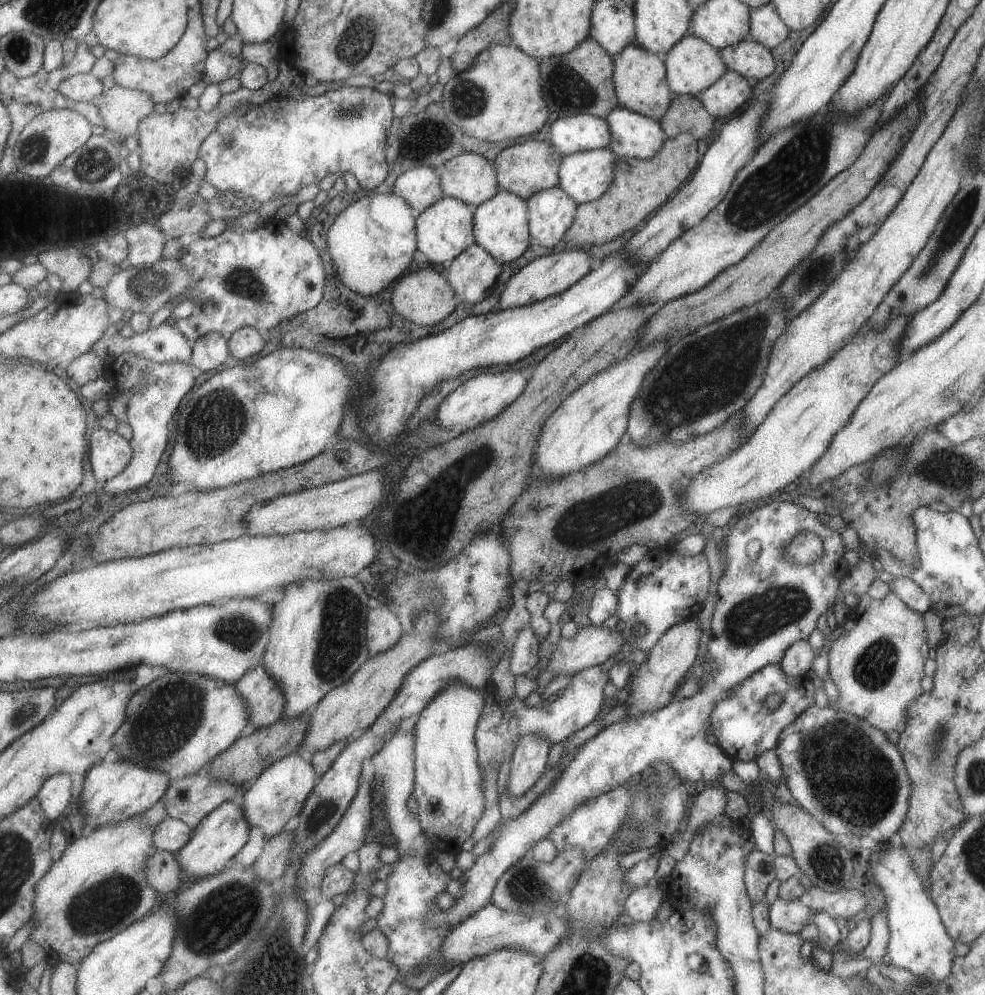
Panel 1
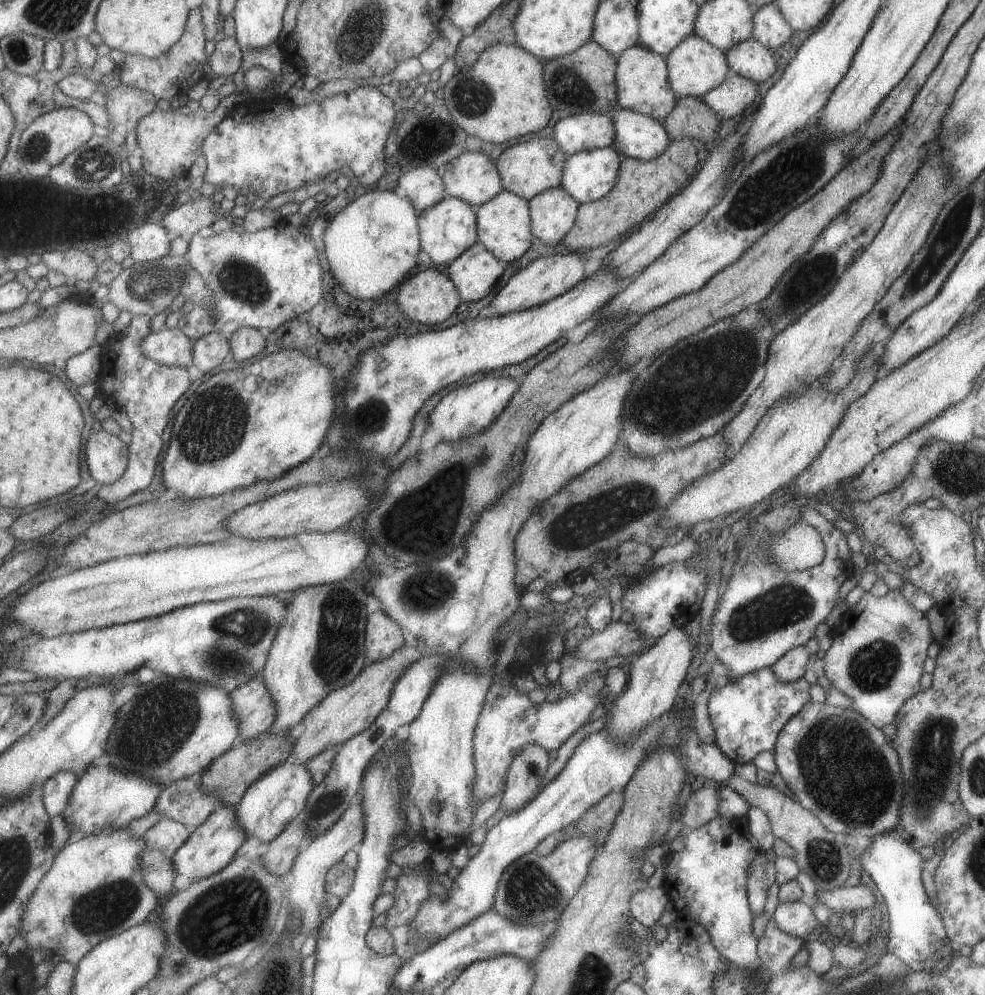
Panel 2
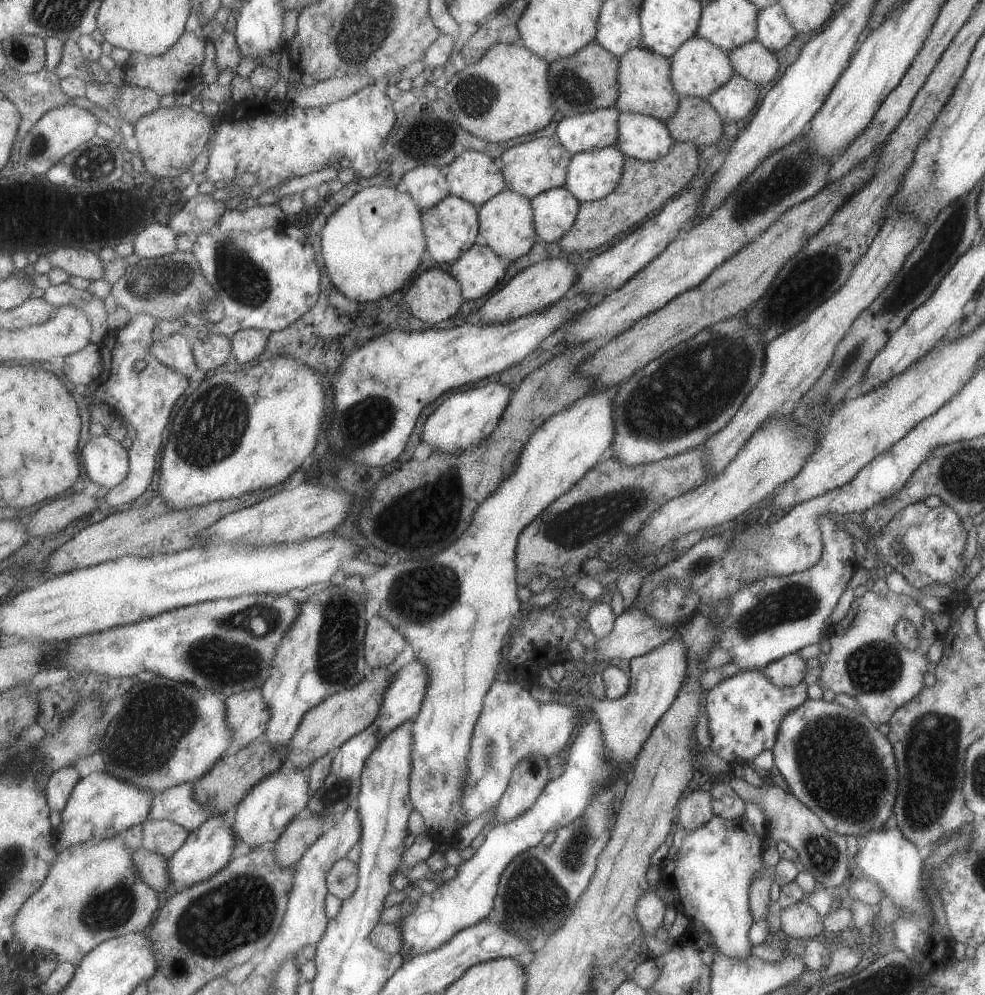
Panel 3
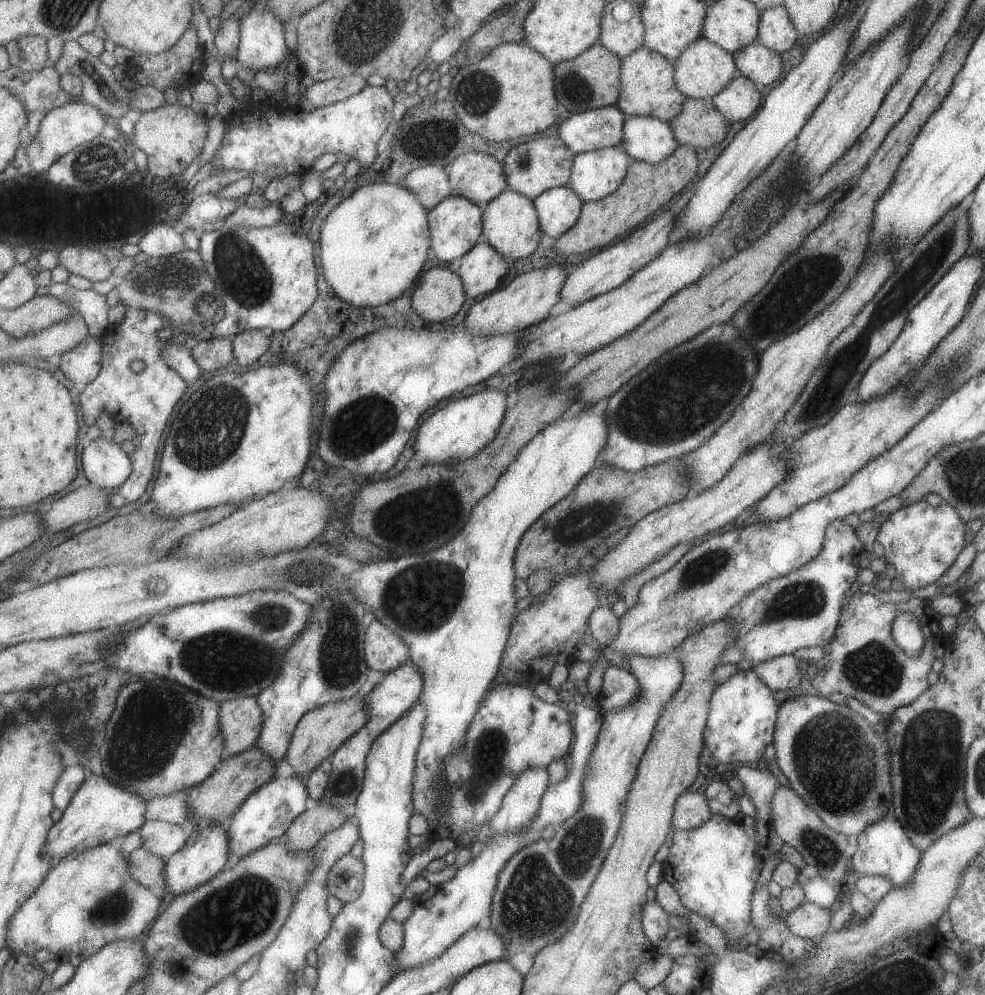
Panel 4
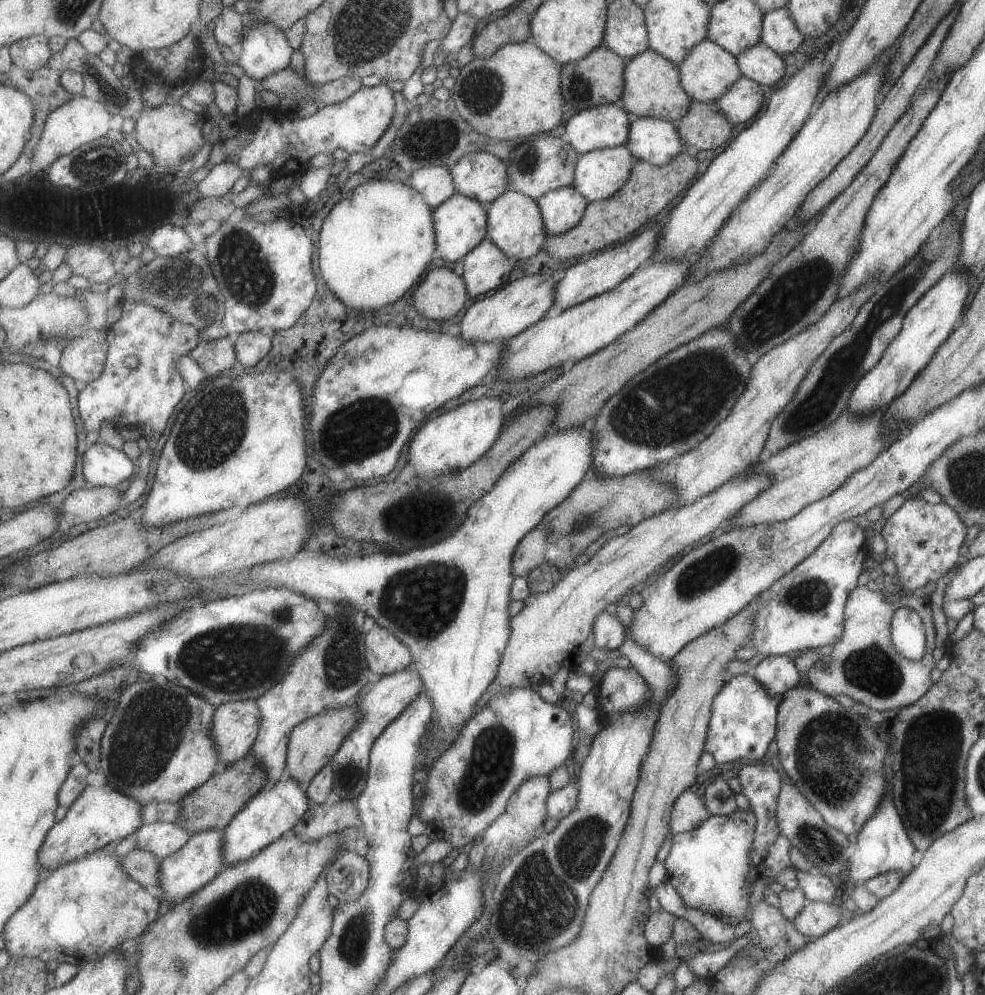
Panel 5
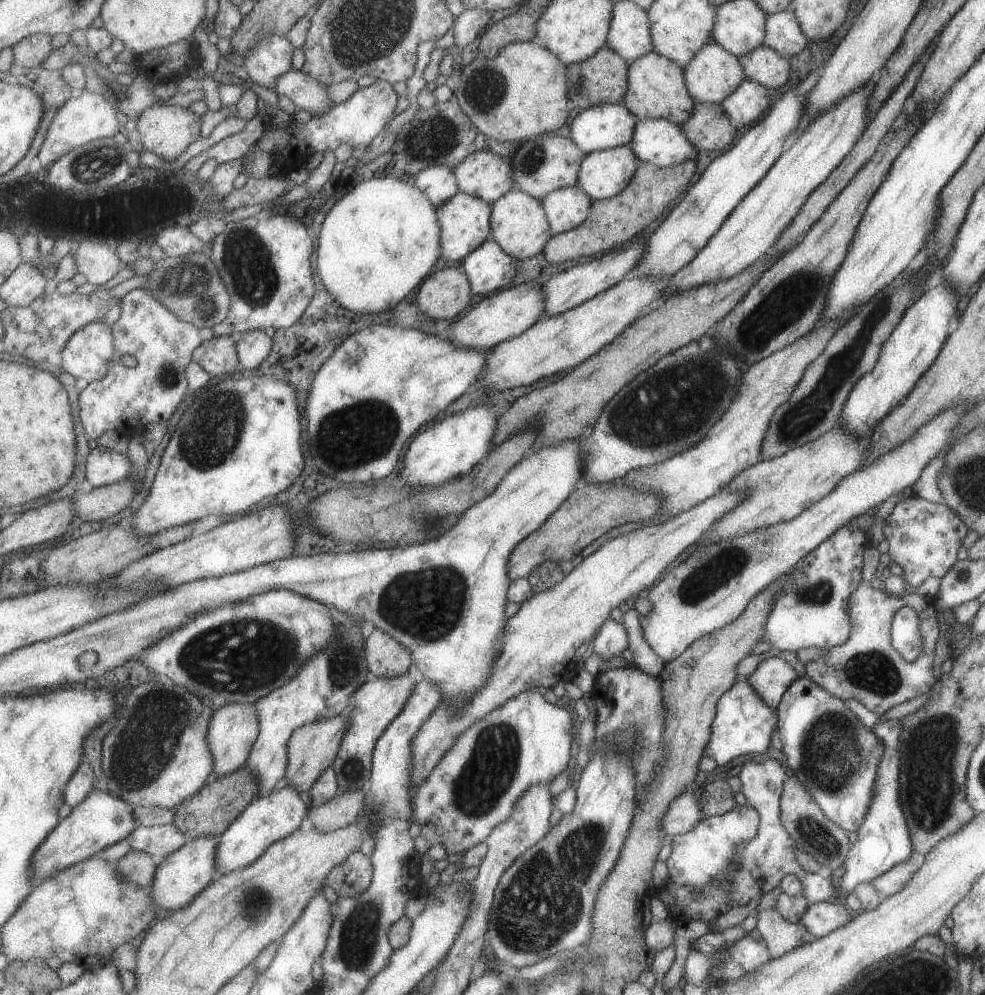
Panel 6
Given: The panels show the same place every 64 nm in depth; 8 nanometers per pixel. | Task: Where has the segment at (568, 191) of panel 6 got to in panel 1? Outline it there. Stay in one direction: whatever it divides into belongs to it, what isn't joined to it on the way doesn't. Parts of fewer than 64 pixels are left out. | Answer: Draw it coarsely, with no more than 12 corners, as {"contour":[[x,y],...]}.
{"contour":[[560,186],[527,202],[532,238],[555,248],[578,202]]}

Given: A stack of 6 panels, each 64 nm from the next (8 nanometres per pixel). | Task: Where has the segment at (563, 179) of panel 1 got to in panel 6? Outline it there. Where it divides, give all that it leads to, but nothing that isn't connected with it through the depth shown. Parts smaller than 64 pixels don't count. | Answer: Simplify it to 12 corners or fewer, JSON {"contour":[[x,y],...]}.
{"contour":[[628,144],[593,151],[578,184],[615,197],[642,163]]}

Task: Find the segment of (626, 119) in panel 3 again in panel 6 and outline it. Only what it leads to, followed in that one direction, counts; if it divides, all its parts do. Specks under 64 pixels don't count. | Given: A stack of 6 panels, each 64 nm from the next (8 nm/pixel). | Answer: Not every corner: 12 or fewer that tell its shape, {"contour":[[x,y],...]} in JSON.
{"contour":[[665,119],[637,120],[633,154],[663,168],[696,160],[682,128]]}

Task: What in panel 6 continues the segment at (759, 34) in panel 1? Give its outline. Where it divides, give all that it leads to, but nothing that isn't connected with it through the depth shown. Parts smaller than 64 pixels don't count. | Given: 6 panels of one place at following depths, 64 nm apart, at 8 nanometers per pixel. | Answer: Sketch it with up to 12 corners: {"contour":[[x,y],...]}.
{"contour":[[793,12],[766,15],[763,42],[788,58],[805,48]]}

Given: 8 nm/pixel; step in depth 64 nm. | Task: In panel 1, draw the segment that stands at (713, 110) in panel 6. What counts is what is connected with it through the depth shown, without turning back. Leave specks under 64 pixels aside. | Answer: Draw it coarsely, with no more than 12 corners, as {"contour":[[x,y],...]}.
{"contour":[[674,95],[659,123],[667,139],[711,136],[714,120],[697,96]]}

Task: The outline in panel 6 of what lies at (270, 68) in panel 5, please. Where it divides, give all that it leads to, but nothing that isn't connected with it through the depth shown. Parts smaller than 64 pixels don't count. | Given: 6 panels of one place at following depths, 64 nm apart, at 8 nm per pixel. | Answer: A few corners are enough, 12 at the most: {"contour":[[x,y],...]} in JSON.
{"contour":[[267,34],[245,59],[251,82],[276,90],[295,45]]}

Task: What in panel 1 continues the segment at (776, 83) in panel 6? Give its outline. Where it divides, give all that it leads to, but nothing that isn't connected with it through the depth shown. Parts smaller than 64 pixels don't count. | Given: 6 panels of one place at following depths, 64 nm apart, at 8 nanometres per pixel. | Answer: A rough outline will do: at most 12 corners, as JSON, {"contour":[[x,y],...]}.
{"contour":[[751,38],[719,52],[727,71],[751,82],[775,70],[769,49]]}

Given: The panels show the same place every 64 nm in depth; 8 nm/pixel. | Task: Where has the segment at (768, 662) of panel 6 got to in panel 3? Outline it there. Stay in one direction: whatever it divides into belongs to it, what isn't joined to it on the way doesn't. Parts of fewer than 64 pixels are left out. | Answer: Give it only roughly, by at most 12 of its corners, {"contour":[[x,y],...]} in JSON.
{"contour":[[793,652],[760,669],[773,686],[803,680],[805,660]]}

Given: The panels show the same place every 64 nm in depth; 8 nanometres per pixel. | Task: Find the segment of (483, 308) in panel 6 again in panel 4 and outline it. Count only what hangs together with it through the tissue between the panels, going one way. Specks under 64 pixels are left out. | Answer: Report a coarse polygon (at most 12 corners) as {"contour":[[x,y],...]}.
{"contour":[[569,265],[535,269],[476,302],[465,328],[509,334],[549,318]]}

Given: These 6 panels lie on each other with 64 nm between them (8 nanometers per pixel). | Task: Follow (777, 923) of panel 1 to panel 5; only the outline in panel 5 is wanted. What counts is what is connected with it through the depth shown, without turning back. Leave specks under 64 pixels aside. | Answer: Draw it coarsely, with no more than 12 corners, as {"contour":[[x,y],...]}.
{"contour":[[808,901],[791,921],[819,938],[842,924],[844,908]]}

